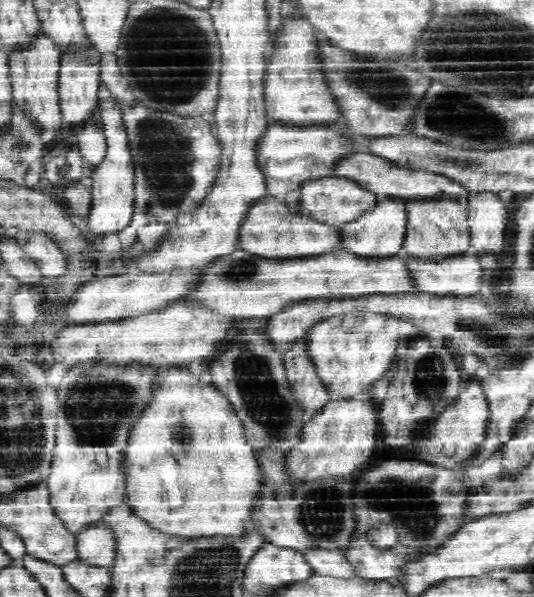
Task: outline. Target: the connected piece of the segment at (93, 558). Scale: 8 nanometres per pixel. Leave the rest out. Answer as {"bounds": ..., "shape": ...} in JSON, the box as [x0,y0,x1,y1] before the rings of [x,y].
{"bounds":[77,520,118,567],"shape":[[[96,520],[77,533],[81,560],[96,567],[112,567],[118,554],[118,531],[106,520]]]}

